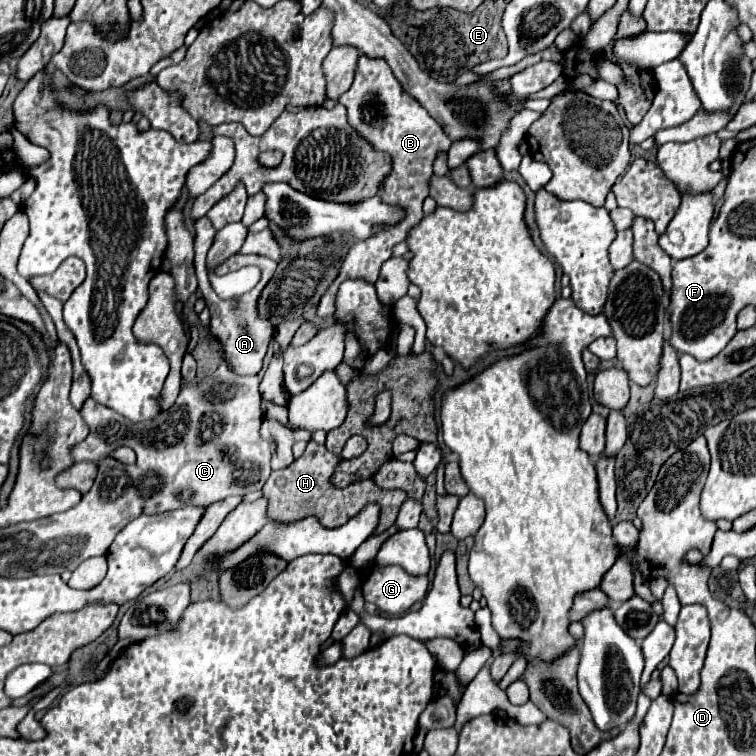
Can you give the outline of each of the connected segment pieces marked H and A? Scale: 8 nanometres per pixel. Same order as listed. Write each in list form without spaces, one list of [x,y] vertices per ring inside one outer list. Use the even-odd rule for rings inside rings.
[[[312,440],[312,442],[308,442],[306,452],[298,460],[294,460],[288,468],[274,470],[268,478],[268,482],[264,484],[264,496],[270,500],[270,504],[268,504],[270,520],[296,522],[306,516],[316,516],[326,528],[338,528],[338,526],[346,524],[352,516],[356,516],[362,510],[362,506],[366,506],[370,502],[378,502],[382,506],[382,514],[380,514],[376,534],[384,532],[388,526],[392,526],[398,516],[398,508],[408,498],[406,492],[382,490],[374,484],[372,478],[354,482],[346,488],[336,488],[336,486],[332,486],[330,480],[332,480],[332,474],[340,460],[342,460],[342,456],[328,452],[324,444],[318,444]]]
[[[200,218],[196,220],[196,242],[194,242],[194,248],[196,248],[196,258],[194,258],[194,266],[196,266],[196,276],[198,276],[198,284],[200,284],[200,290],[202,290],[202,296],[206,300],[206,308],[210,310],[210,334],[222,344],[222,350],[224,350],[224,356],[226,360],[230,360],[230,366],[242,374],[242,376],[250,376],[250,374],[258,374],[260,368],[262,368],[262,360],[266,356],[268,345],[272,334],[274,334],[274,328],[270,324],[270,320],[266,320],[266,316],[258,316],[258,296],[262,292],[262,288],[270,282],[270,278],[274,276],[274,270],[276,270],[276,262],[266,258],[266,256],[246,256],[246,254],[236,254],[232,256],[228,262],[224,262],[216,274],[222,276],[222,274],[228,274],[232,272],[234,268],[242,268],[246,264],[256,264],[260,266],[262,270],[262,280],[258,282],[258,286],[254,290],[250,290],[248,294],[240,296],[238,300],[222,300],[218,298],[218,294],[212,290],[210,286],[210,280],[208,280],[208,270],[206,270],[206,252],[210,250],[212,246],[212,240],[214,240],[214,226],[210,224],[208,218]]]

